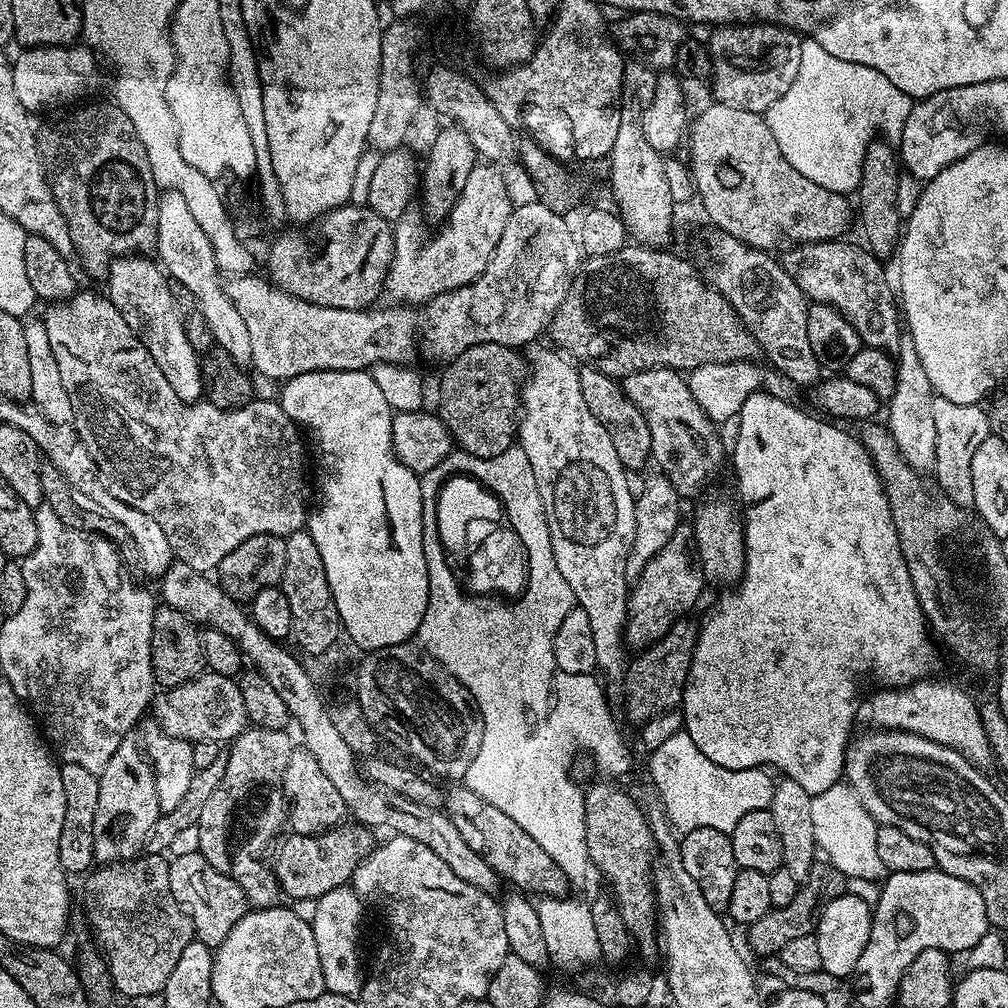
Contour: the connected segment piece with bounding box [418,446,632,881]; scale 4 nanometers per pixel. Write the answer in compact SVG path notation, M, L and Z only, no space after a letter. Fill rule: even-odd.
M518 446L508 448L494 458L477 460L469 458L465 453L456 450L447 456L434 470L423 473L420 489L422 490L422 510L424 511L424 557L428 567L428 605L426 614L420 623L418 633L419 647L428 652L442 667L466 690L470 690L472 700L480 707L484 733L482 746L478 746L478 754L474 754L474 762L470 762L470 770L466 770L463 783L468 785L474 794L482 794L486 802L498 806L502 814L514 818L561 870L566 873L569 881L576 880L590 872L588 847L586 846L586 810L584 809L583 787L572 781L568 773L568 763L575 752L589 752L596 764L608 764L609 777L620 778L632 768L632 752L624 745L620 732L616 729L616 720L608 709L608 700L604 697L604 688L595 679L595 675L575 676L566 674L556 666L554 658L554 634L558 626L562 626L562 618L570 614L576 604L574 594L566 578L558 570L554 550L550 542L550 530L546 522L546 510L542 506L542 494L538 494L538 482L534 478L534 466L530 466L530 458ZM463 469L476 472L483 477L482 492L488 494L498 508L502 508L502 518L486 518L486 522L502 522L502 528L514 528L524 538L528 546L530 560L530 584L526 584L526 592L522 596L504 596L502 606L496 602L471 602L456 595L456 585L448 569L444 568L444 560L440 560L440 544L436 544L436 516L432 516L432 500L436 500L436 484L440 479L446 480L454 470Z

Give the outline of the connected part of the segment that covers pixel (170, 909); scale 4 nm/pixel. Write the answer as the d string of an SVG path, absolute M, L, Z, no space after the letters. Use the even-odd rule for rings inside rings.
M143 854L129 864L108 864L105 868L93 867L83 877L84 908L88 911L88 920L92 923L92 932L100 939L99 947L108 962L108 973L112 978L113 989L125 998L161 994L164 991L170 973L182 950L190 946L196 928L184 911L184 907L174 898L170 890L170 870L168 860L160 854Z

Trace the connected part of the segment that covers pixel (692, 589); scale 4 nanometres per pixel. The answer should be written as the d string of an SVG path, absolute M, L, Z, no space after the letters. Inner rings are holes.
M681 526L674 530L670 542L658 550L655 558L644 567L642 574L635 577L628 593L628 622L624 626L624 639L629 649L643 650L649 648L654 642L658 642L669 630L676 625L696 604L696 599L703 594L706 589L704 571L698 562L696 555L696 542L692 539L692 529L688 526Z

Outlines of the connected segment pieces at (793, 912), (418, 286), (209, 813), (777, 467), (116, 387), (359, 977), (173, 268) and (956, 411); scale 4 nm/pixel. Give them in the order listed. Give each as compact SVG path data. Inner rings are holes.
M832 863L813 864L807 880L803 881L798 894L794 894L793 900L787 906L772 907L762 918L758 918L758 922L747 925L749 946L760 955L760 958L767 958L777 955L780 948L786 946L786 942L813 935L821 907L829 900L845 895L845 879L846 877Z
M477 163L466 181L466 190L462 190L448 219L435 229L436 237L429 244L422 245L423 223L413 228L408 222L395 225L396 249L383 291L385 297L392 299L389 301L393 305L423 306L435 296L474 283L486 270L514 207L507 182L492 168L495 167L491 163ZM412 240L415 244L412 244Z
M247 727L241 736L231 741L226 755L226 774L222 774L222 782L218 782L218 790L210 794L206 806L202 806L202 818L196 825L200 852L214 866L214 870L225 872L246 894L249 905L253 909L270 908L281 899L280 885L276 883L276 874L271 867L264 865L260 855L281 835L280 827L286 824L286 805L284 802L284 775L286 765L290 762L290 754L294 741L283 728L266 730L265 728Z
M757 390L750 394L750 398L746 398L735 425L736 445L730 448L730 464L736 467L736 488L740 491L739 503L745 504L745 508L742 508L744 577L734 590L725 591L728 593L713 606L712 613L705 618L704 624L702 620L702 627L696 633L694 658L690 662L690 674L686 678L682 701L683 731L690 734L694 746L698 746L698 750L702 750L710 762L726 770L777 768L781 777L798 782L802 790L814 797L841 783L844 759L854 736L852 727L856 724L856 711L860 708L860 691L871 684L880 684L876 686L887 690L925 679L936 664L937 645L924 619L918 594L914 594L914 582L910 582L910 570L906 570L906 558L902 558L902 550L898 546L898 530L894 530L890 502L868 451L853 433L851 436L844 429L847 427L829 422L819 415L811 416L795 408L790 401L764 391Z
M80 290L68 300L49 303L45 308L48 309L42 313L42 319L50 338L50 350L54 350L54 358L58 361L66 394L70 394L70 406L74 406L76 435L86 446L90 458L94 458L104 479L108 481L110 494L114 494L114 498L122 498L126 506L134 506L134 510L150 514L150 518L154 518L154 522L162 526L162 531L172 547L172 555L177 561L192 566L200 573L208 574L219 569L222 558L226 558L226 554L230 554L234 546L242 546L242 542L246 542L246 538L254 538L254 534L274 534L286 538L305 527L310 505L304 501L304 444L300 441L302 432L275 399L256 398L242 408L219 408L207 402L187 404L182 398L178 398L178 394L174 394L170 382L166 382L162 370L158 370L158 362L150 358L150 350L146 350L146 346L133 334L130 326L126 326L126 318L118 314L116 307L108 301L107 295L100 293L99 296L96 292Z
M345 886L330 890L330 894L322 894L313 908L316 909L310 915L310 923L314 930L314 943L318 945L322 961L325 989L334 994L359 997L366 979L365 973L360 973L360 923L364 920L364 912L366 913L364 901L353 888Z
M171 190L165 191L159 197L159 202L158 238L154 252L155 255L160 255L158 260L163 271L175 283L186 286L186 290L194 294L194 302L198 302L198 310L202 310L206 322L210 325L213 345L224 349L234 362L242 366L249 365L252 361L250 333L246 321L234 307L234 302L230 302L228 289L214 258L214 246L210 246L210 238L206 238L206 230L198 226L198 221L194 219L194 214L190 214L190 206L186 206L186 198L182 198L182 194Z
M945 396L934 399L934 466L931 475L936 476L935 487L939 495L950 498L954 506L969 510L974 509L974 481L970 475L974 450L978 450L992 432L988 412L982 409L980 404L950 402L950 398Z

